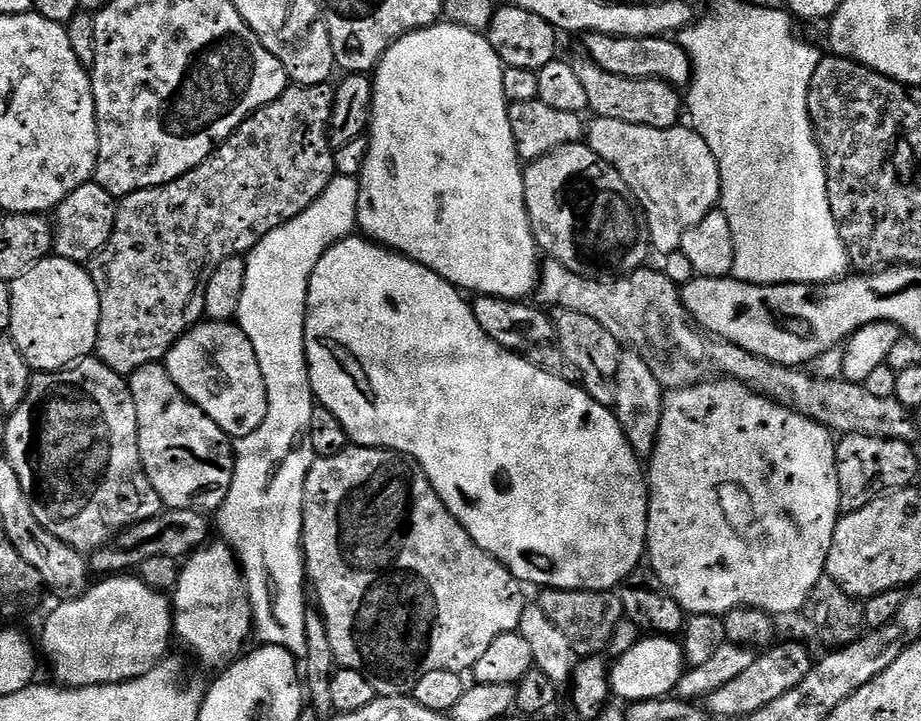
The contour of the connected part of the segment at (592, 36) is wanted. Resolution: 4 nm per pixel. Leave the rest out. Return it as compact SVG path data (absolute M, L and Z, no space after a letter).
M589 32L583 37L588 59L593 60L602 70L626 78L639 80L664 80L668 84L684 86L692 79L692 63L688 51L680 47L675 39L663 36L650 38L626 38L598 32Z

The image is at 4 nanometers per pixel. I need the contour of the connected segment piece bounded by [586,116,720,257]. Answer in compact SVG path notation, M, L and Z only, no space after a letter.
M596 116L593 121L586 128L588 147L594 150L594 154L610 162L610 166L614 166L618 174L622 174L626 186L630 186L637 204L648 218L653 249L657 253L660 251L661 257L669 256L679 249L682 234L698 226L698 222L702 222L706 214L717 211L720 203L720 171L714 154L710 154L710 146L706 146L701 136L688 126L651 128L622 122L609 116Z

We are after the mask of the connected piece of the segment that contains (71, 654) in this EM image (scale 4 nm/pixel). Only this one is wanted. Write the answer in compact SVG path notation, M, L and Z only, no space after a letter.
M112 574L97 580L100 581L81 596L57 603L60 605L49 614L40 636L43 659L45 656L52 663L55 679L70 688L136 680L169 655L168 643L174 640L174 604L163 591L151 588L132 574Z

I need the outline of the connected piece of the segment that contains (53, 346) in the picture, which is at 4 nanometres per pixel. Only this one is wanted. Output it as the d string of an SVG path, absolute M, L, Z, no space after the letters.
M52 254L46 260L39 260L17 280L11 281L11 286L12 305L8 332L14 338L18 350L22 350L22 358L26 358L33 373L58 372L95 353L100 303L91 271L84 264L75 264L72 260Z

